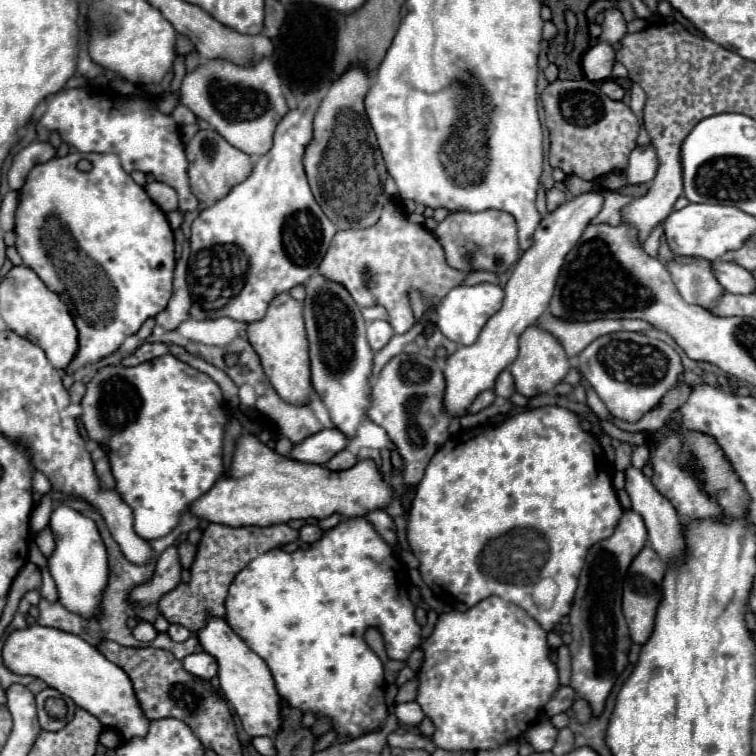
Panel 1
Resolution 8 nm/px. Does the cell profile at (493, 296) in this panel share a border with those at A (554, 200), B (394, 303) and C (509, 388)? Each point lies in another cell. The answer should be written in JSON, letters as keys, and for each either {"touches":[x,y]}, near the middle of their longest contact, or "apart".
{"A":"apart","B":{"touches":[447,293]},"C":"apart"}

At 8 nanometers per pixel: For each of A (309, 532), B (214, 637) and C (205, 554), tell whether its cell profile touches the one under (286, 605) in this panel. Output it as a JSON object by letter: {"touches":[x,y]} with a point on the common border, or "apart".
{"A":{"touches":[313,542]},"B":{"touches":[255,654]},"C":{"touches":[239,572]}}

